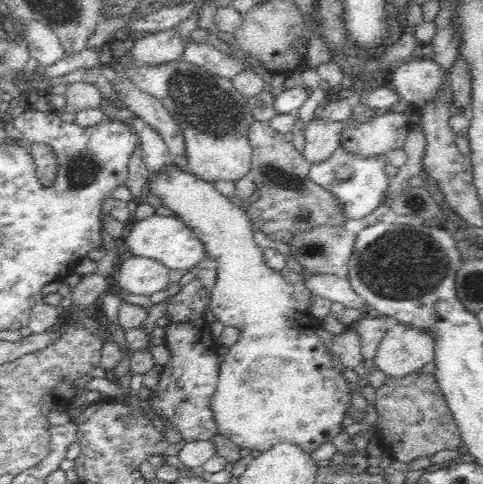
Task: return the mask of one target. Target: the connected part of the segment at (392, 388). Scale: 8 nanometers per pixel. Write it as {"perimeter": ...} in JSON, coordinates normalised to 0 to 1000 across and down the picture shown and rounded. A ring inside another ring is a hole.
{"perimeter":[[[870,764],[832,781],[801,779],[797,791],[776,804],[776,814],[776,845],[783,857],[776,876],[781,915],[814,952],[845,957],[867,946],[892,944],[915,930],[948,932],[952,926],[957,913],[946,893],[942,864],[903,789],[899,771],[874,771]]]}

